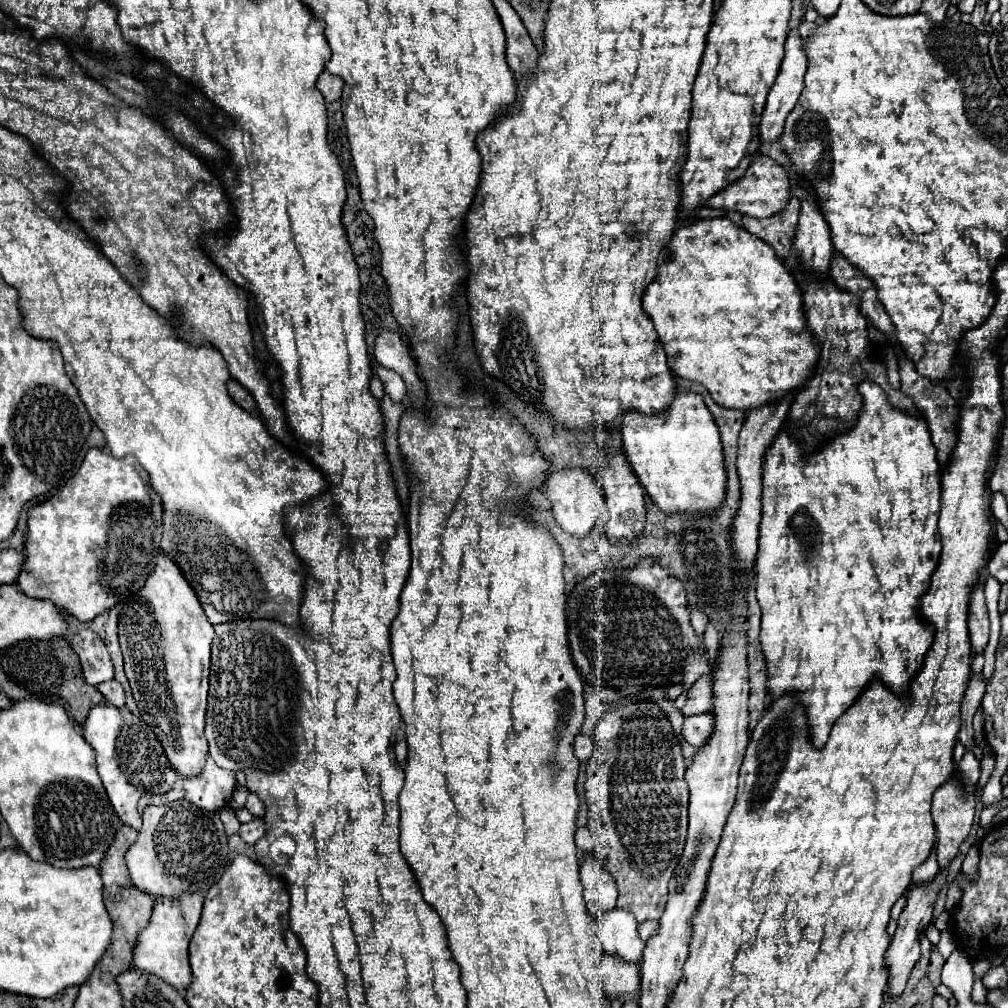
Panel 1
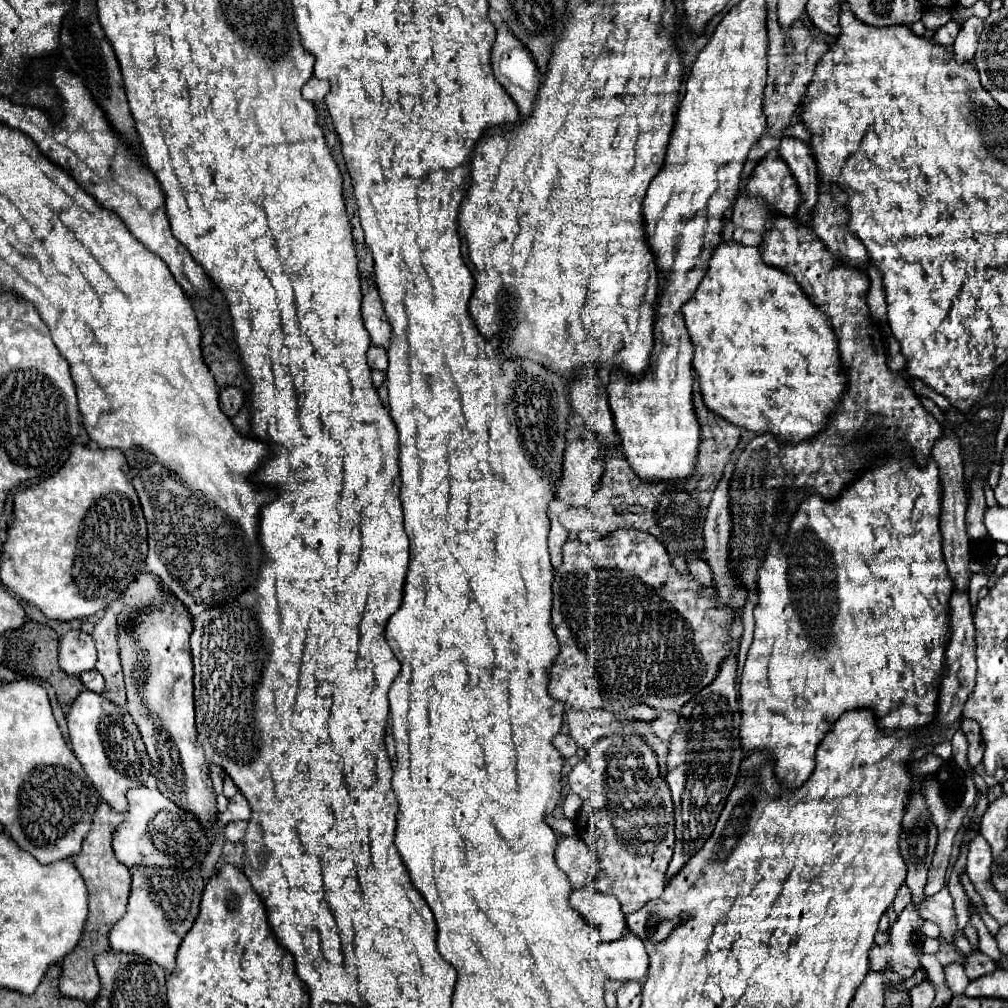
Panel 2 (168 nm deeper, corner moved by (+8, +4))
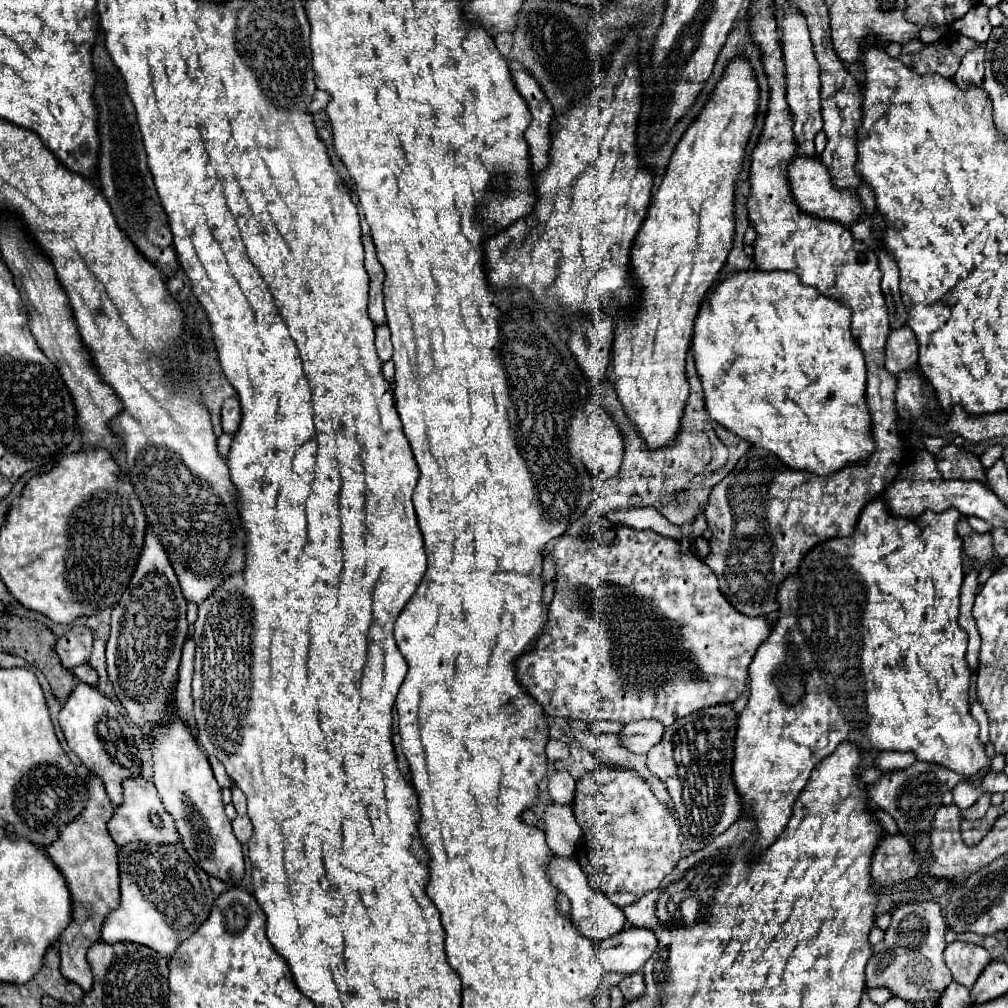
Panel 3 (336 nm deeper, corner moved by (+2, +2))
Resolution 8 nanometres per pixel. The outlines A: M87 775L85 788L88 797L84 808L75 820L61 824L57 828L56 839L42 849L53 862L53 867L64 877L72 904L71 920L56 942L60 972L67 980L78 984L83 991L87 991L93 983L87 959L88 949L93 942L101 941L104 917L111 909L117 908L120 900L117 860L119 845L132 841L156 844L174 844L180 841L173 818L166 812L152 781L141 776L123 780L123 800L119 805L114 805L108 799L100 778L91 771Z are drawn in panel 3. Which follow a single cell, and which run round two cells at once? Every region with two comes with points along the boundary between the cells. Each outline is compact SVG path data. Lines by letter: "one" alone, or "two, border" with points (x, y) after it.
A: two, border (115, 805), (106, 826), (110, 837), (118, 845)

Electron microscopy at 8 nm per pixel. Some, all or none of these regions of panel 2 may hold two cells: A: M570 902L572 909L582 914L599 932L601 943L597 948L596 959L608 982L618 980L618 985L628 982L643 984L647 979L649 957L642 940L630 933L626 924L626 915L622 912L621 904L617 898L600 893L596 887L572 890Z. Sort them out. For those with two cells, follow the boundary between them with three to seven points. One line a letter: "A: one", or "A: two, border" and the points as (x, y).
A: two, border (629, 933), (613, 941), (601, 943)

